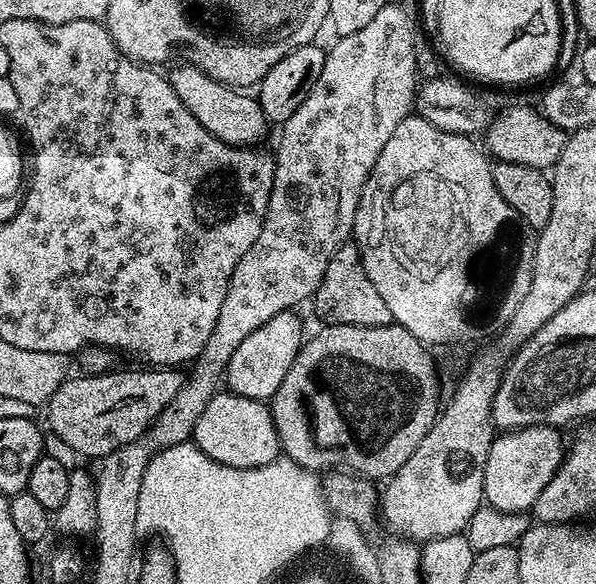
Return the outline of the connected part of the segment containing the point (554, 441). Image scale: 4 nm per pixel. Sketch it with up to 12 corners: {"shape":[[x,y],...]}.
{"shape":[[556,426],[498,433],[484,501],[532,511],[565,458]]}

